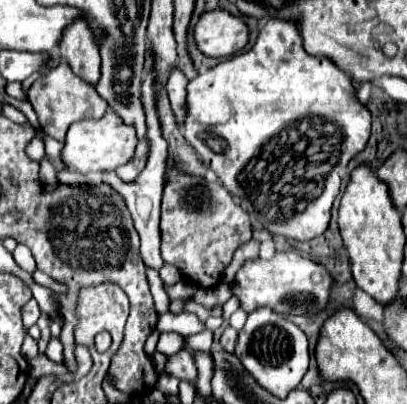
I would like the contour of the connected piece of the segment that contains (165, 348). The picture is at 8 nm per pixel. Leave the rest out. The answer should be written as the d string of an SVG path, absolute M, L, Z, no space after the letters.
M163 332L159 336L159 344L157 350L163 354L177 354L179 350L183 350L183 336L177 332Z

